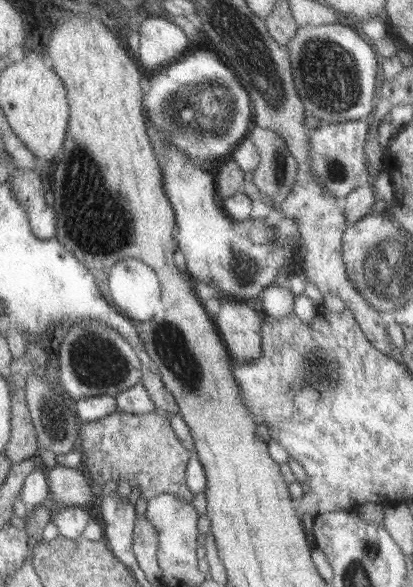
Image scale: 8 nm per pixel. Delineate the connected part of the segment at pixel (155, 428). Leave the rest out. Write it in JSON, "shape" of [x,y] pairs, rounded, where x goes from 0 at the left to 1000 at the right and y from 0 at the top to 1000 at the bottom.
{"shape":[[[278,698],[254,712],[196,717],[191,724],[196,763],[201,763],[194,782],[211,792],[208,802],[235,836],[259,818],[281,818],[281,825],[291,825],[288,818],[308,818],[317,826],[324,847],[341,843],[361,852],[383,842],[416,842],[455,857],[467,855],[470,842],[450,826],[450,799],[462,779],[472,777],[472,767],[462,770],[453,765],[453,758],[443,758],[404,710],[385,707],[378,700],[334,707]]]}

